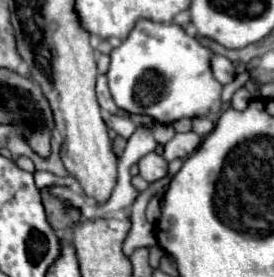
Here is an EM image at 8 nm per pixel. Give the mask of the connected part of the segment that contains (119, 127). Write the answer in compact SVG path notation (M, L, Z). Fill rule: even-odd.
M110 115L104 119L106 127L116 131L116 135L128 139L136 131L136 123L130 119L130 115Z

